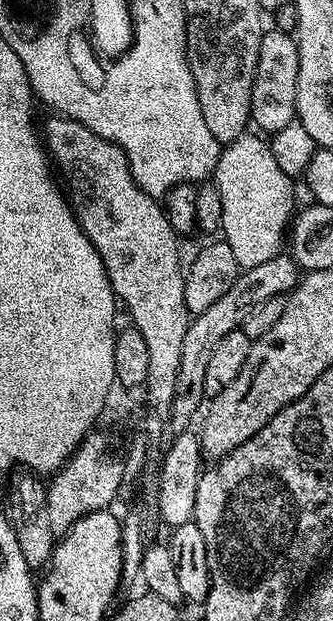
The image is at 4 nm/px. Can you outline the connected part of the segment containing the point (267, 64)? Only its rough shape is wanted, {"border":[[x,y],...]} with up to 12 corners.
{"border":[[265,31],[251,123],[274,134],[296,119],[295,35]]}

